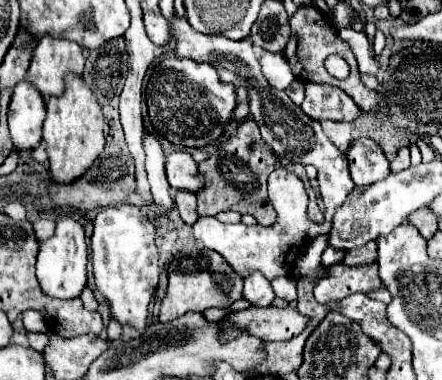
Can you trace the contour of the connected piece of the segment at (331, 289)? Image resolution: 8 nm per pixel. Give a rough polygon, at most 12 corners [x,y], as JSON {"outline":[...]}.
{"outline":[[376,262],[334,264],[314,296],[320,304],[380,286]]}

